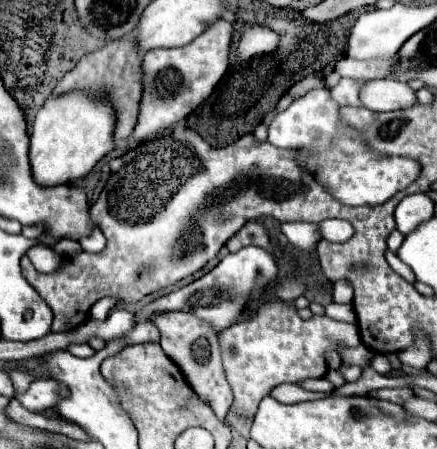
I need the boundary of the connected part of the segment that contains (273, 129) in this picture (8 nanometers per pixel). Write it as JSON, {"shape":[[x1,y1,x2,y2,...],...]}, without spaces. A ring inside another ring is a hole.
{"shape":[[321,88,321,90,311,90,307,92,303,98,297,98,291,102,291,106,287,110,283,110,281,114,277,114,271,124,269,124,269,138,267,142,271,142,273,146,279,148,295,148,295,150,311,150,314,157,310,157,305,164,305,168,309,172,315,174,315,178,327,186,327,190,341,200,347,206,367,206,367,204,383,204,387,202,395,192,407,188,419,174,419,164,415,160,407,160,407,158,379,158,375,154,371,154,365,146,365,142,361,140,359,132,353,128,347,128,341,118,339,118,339,106,331,100,329,90]]}

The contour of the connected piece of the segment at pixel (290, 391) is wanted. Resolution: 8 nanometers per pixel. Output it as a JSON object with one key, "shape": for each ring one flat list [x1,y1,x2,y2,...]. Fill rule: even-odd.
{"shape":[[281,384,281,386,273,388,273,390,269,392,269,396,271,396,271,398,275,398,277,402,283,402,283,404,295,404,295,402,303,402,303,400,315,400,315,398,327,397,331,394,331,392,333,391,327,393,313,393,303,390,303,388,299,388,297,384]]}

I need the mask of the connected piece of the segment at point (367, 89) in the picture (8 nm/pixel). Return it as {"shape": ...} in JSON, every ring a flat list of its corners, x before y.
{"shape":[[369,80,361,90,361,102,373,112,405,110,417,104,415,90,401,80]]}

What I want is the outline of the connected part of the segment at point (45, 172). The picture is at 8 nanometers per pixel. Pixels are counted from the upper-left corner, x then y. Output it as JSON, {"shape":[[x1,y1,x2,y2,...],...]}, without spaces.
{"shape":[[69,92,49,98,33,122,29,134,29,164,33,180,43,188,73,184,87,176,93,166,113,150,115,116,109,104,85,96,85,92]]}

